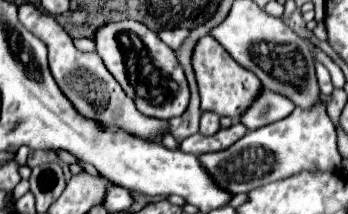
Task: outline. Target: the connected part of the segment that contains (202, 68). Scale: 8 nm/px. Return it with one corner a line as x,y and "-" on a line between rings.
204,36
198,42
192,62
196,70
196,80
198,80
204,112
208,110
208,112
216,112
218,116
228,116
232,120
238,120
240,112
244,112
244,108
248,108
248,104
252,104
252,100
260,96
260,88
262,88
260,80
256,80
252,72
236,64
236,60
232,60
232,56
224,50
224,46
214,36

